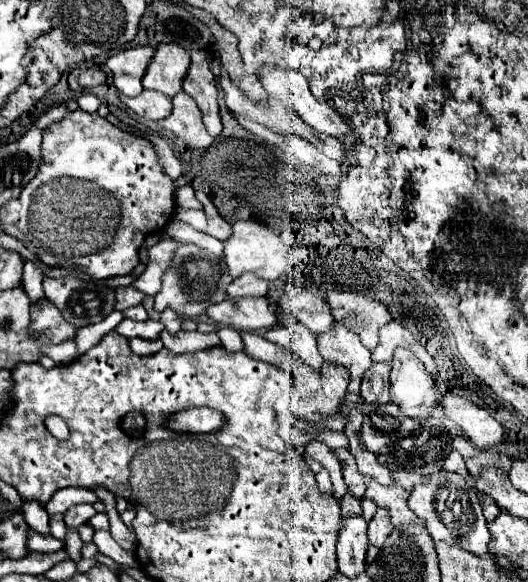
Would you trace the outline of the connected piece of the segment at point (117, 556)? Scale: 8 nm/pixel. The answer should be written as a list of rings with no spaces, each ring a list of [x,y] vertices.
[[[97,530],[95,536],[93,536],[93,542],[95,546],[99,548],[101,554],[113,558],[117,564],[125,564],[125,566],[137,566],[137,558],[133,552],[127,552],[123,550],[111,536],[109,530]]]

